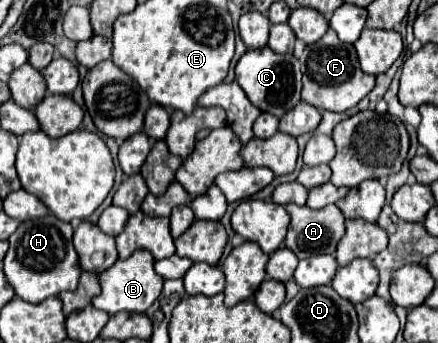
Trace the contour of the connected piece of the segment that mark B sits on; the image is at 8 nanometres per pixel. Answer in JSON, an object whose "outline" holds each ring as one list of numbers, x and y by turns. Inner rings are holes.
{"outline":[[138,249,134,255,130,255,130,259,116,261,114,267,100,273,102,293,96,299,92,299,92,305,106,311,108,315,114,315,120,311,144,313,158,299,162,291,162,281,164,279,154,271,154,257,148,251]]}

